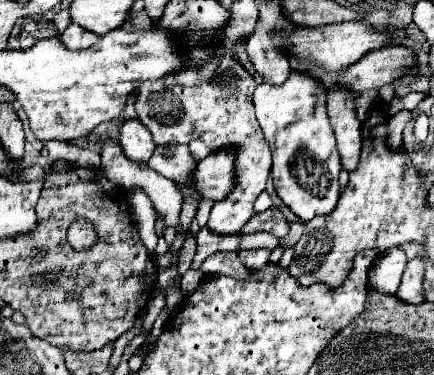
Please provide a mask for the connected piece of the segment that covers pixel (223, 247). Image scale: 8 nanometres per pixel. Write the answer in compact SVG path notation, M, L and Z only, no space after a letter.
M202 228L198 232L198 250L196 250L196 256L190 264L192 270L200 270L204 258L216 254L216 252L230 252L230 250L236 250L238 244L240 244L240 236L234 234L234 236L218 236L214 232L210 232L208 228Z

